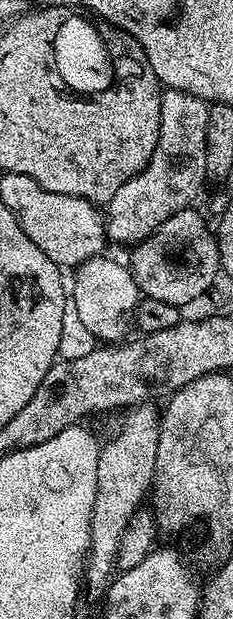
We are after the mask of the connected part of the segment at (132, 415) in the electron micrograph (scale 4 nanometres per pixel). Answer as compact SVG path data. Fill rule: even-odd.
M150 406L130 407L124 413L125 421L114 440L104 441L97 454L97 481L95 482L95 502L89 527L89 550L87 567L83 572L83 580L89 583L89 592L100 597L108 588L115 575L118 563L117 551L123 538L123 530L127 530L127 522L146 503L153 487L155 474L155 454L159 451L159 419L158 409Z

